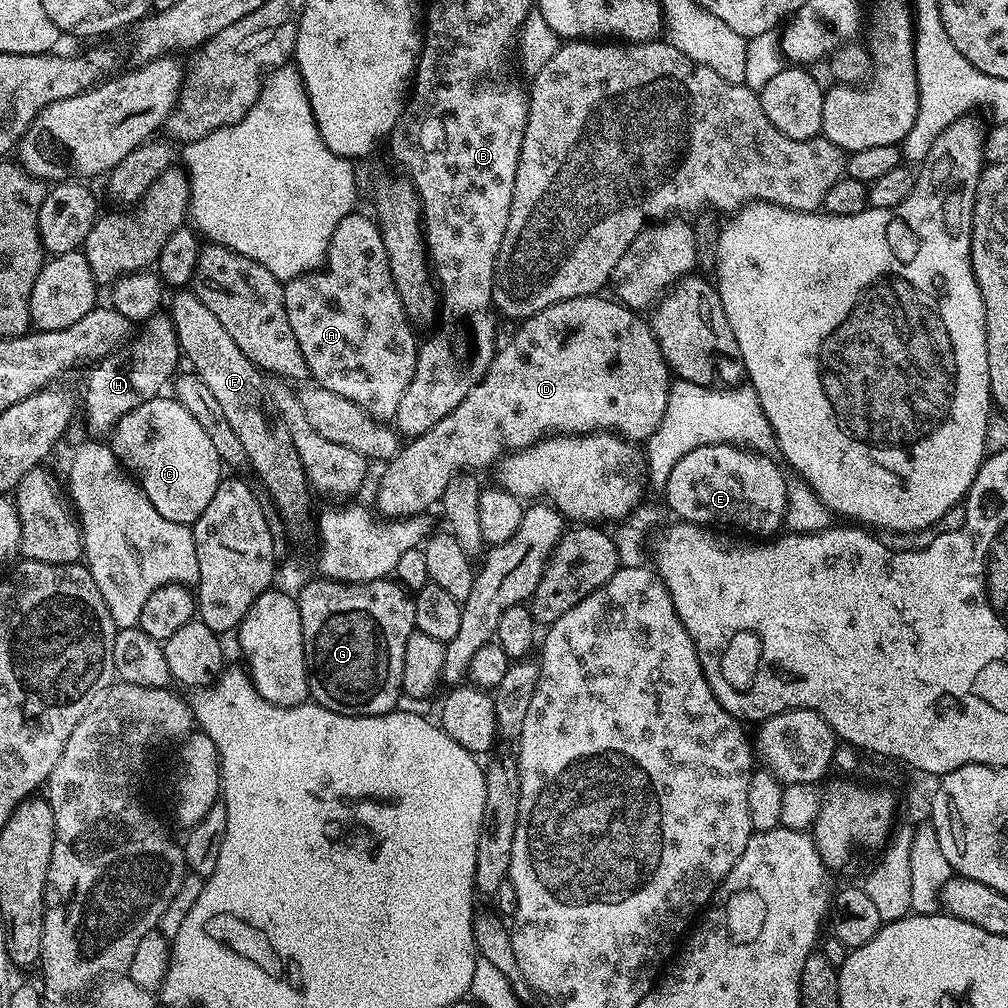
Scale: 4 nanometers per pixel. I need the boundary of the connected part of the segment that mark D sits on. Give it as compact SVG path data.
M593 294L579 296L578 298L566 298L562 302L554 302L550 306L546 306L546 310L538 310L538 314L527 316L525 320L519 321L517 328L520 329L505 344L503 341L499 345L496 356L492 359L490 370L482 378L482 382L478 386L474 386L474 390L470 390L470 394L466 394L466 398L462 398L462 402L458 402L458 406L454 406L454 410L450 410L450 414L446 414L446 418L442 418L442 422L430 426L430 430L426 430L426 434L411 437L401 447L400 453L383 465L384 473L381 474L380 481L376 484L375 511L379 515L381 512L384 515L381 517L384 518L403 518L427 513L429 511L427 508L431 504L432 507L439 505L446 486L450 486L450 482L461 470L476 470L472 468L488 467L488 469L491 469L493 465L503 460L505 456L513 452L521 452L524 448L538 443L539 440L544 439L546 436L557 434L582 436L593 432L611 432L619 434L629 442L647 442L654 434L654 430L658 430L658 426L662 422L662 414L666 414L670 369L668 363L664 361L664 355L658 346L658 342L654 338L651 323L645 317L643 320L640 316L643 315L639 311L630 309L615 299L609 298L607 300L604 294Z

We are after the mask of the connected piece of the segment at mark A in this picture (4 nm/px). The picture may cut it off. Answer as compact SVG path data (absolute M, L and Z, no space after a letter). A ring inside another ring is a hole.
M354 210L342 218L334 238L330 238L323 265L284 284L286 318L290 318L290 330L294 330L302 358L306 358L309 377L319 387L350 398L350 402L362 406L374 419L388 422L395 417L398 402L402 402L402 394L406 394L406 386L414 378L418 336L412 333L414 325L398 298L377 221L368 216L359 216L359 211Z

